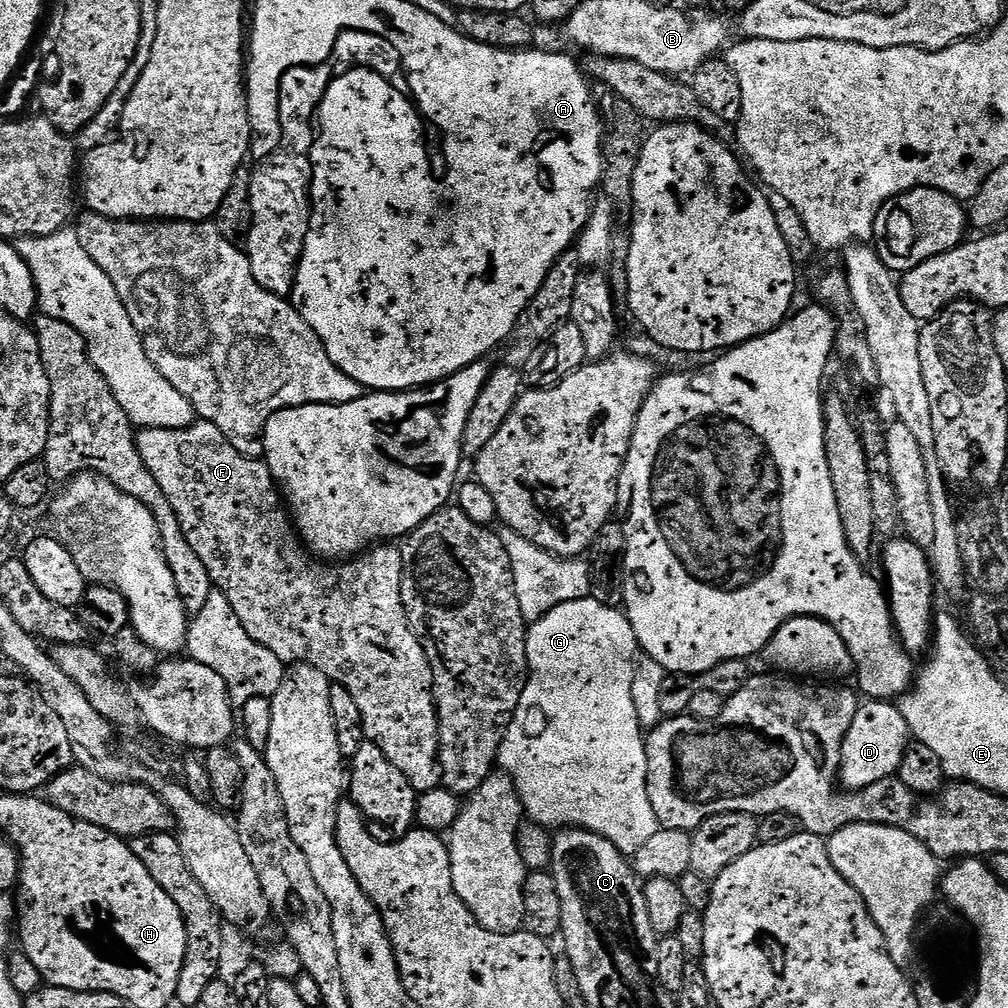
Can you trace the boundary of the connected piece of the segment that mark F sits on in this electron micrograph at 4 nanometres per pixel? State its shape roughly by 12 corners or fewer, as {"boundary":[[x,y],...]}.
{"boundary":[[218,426],[136,449],[234,606],[441,787],[403,551],[325,562],[267,463]]}

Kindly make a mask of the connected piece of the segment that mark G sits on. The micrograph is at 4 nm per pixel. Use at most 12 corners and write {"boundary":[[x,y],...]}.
{"boundary":[[619,607],[531,621],[498,764],[529,821],[661,829]]}

